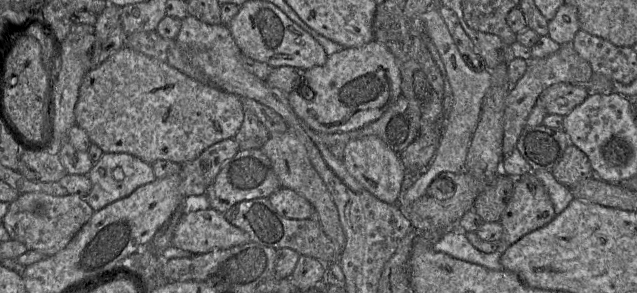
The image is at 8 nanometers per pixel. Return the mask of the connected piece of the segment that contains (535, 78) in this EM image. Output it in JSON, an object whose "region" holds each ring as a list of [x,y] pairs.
{"region":[[[561,45],[560,49],[544,58],[530,59],[524,75],[512,84],[506,97],[503,116],[503,154],[509,155],[515,149],[519,136],[526,126],[527,118],[541,93],[556,83],[586,84],[593,74],[591,65],[573,49],[572,45]]]}

